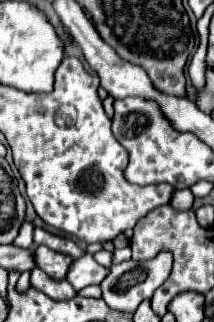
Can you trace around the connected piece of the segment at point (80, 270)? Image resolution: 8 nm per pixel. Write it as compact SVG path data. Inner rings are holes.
M86 253L86 255L82 255L80 259L76 259L72 263L66 279L70 281L70 285L76 291L80 291L80 289L84 289L88 285L100 285L106 275L108 275L108 269L102 267L102 265L98 265L94 261L94 257L90 253Z

